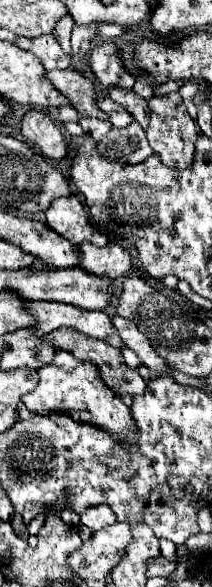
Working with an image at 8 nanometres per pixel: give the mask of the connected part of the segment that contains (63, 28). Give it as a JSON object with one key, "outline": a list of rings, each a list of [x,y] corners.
{"outline":[[[63,16],[63,18],[57,22],[53,34],[55,34],[55,38],[57,38],[57,42],[59,42],[61,46],[69,44],[69,38],[71,38],[71,30],[73,30],[73,26],[75,26],[75,24],[73,24],[71,16]]]}

